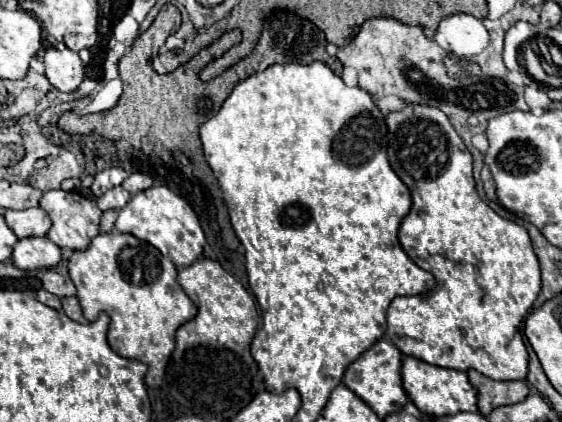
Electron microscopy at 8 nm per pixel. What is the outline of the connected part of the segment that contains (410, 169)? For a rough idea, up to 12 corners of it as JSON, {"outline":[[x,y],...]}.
{"outline":[[441,109],[387,115],[413,197],[403,355],[525,379],[541,291],[527,229],[481,201]]}

